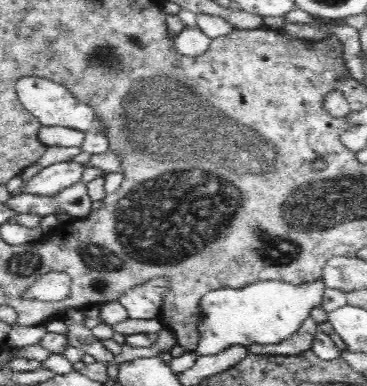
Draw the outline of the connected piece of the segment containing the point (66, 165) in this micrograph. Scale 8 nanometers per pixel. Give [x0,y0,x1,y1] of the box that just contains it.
[20,161,86,198]

